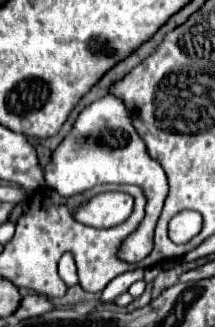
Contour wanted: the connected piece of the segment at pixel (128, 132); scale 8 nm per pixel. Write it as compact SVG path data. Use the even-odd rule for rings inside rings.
M106 95L98 101L94 101L90 107L86 107L80 113L72 133L54 151L52 161L44 171L44 177L46 177L48 187L58 191L62 197L78 195L78 193L92 189L94 185L102 185L102 183L116 183L116 185L130 183L130 185L141 187L147 198L145 217L138 229L122 243L120 257L128 263L136 263L136 261L142 261L152 251L154 229L169 186L160 163L148 155L146 143L134 129L132 111L126 109L122 99L118 99L114 95Z

